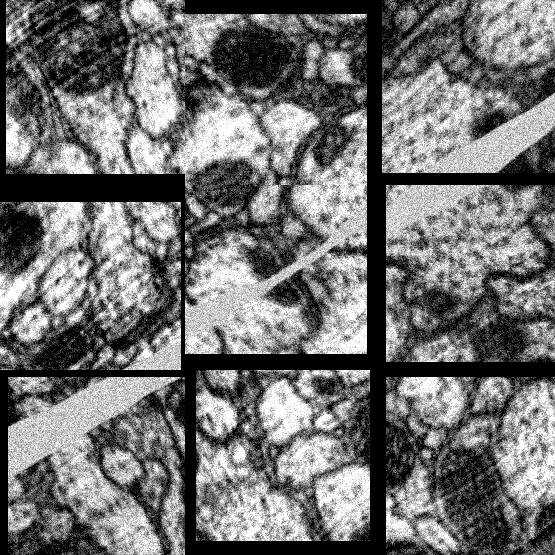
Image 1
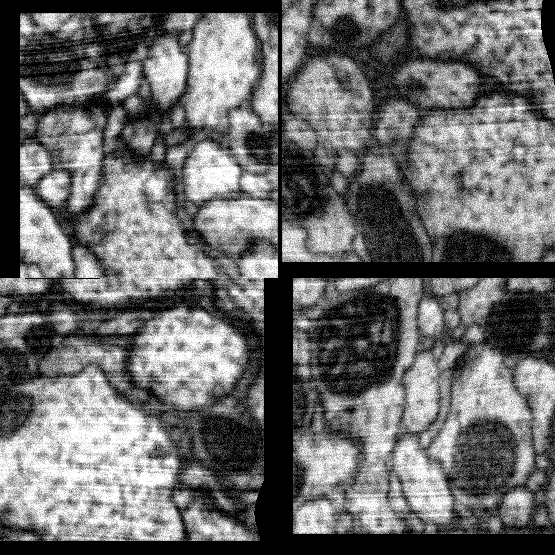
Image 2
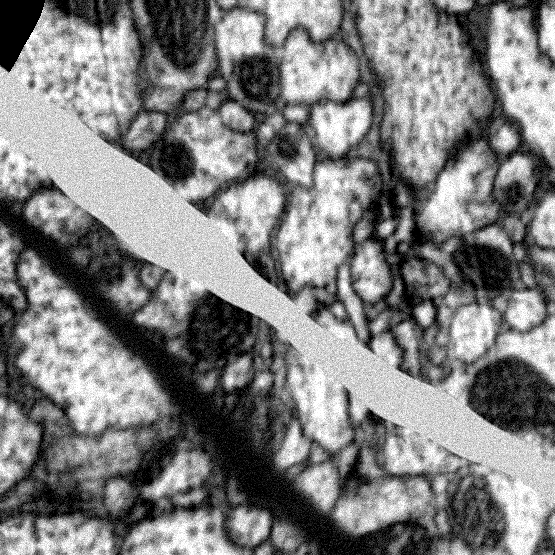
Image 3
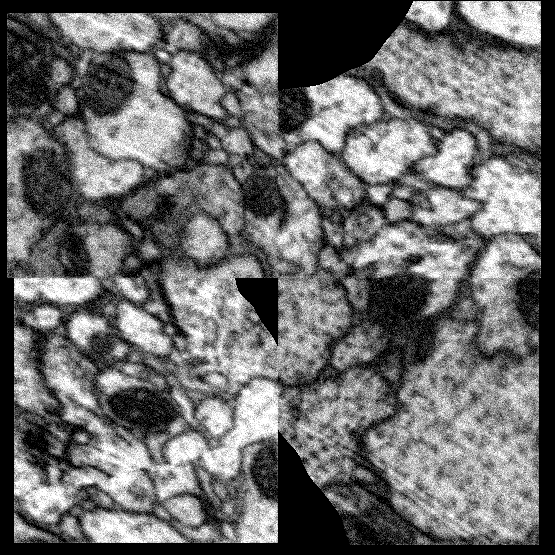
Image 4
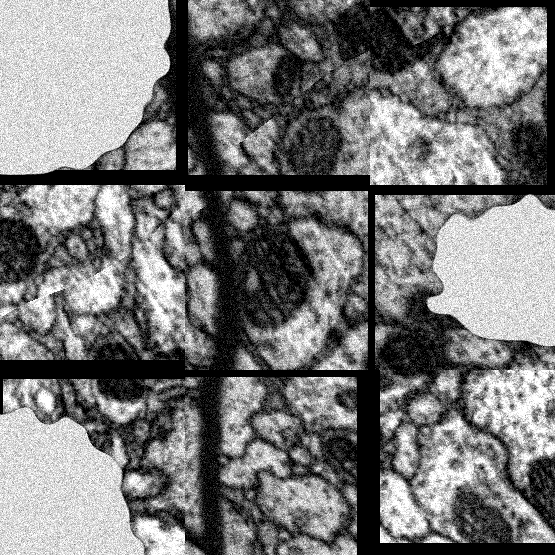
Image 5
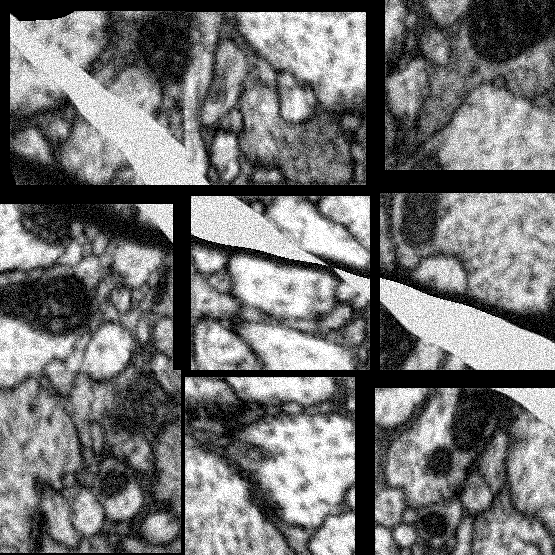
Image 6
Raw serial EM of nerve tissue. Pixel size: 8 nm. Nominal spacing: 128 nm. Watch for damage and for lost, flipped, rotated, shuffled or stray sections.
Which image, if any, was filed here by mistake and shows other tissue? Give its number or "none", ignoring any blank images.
none

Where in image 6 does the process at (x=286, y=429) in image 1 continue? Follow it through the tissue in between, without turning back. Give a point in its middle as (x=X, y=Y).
(x=343, y=536)

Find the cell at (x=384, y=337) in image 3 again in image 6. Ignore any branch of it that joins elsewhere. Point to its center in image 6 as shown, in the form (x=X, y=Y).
(x=163, y=338)

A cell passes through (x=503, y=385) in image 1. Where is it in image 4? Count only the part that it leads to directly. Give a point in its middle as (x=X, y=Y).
(x=354, y=278)

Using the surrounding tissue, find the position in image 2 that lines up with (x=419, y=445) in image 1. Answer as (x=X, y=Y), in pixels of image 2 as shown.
(x=329, y=168)

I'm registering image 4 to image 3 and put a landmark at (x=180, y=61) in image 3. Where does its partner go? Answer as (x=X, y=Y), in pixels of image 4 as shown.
(x=295, y=230)

